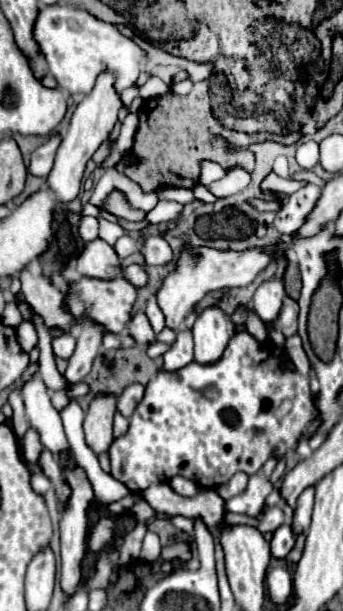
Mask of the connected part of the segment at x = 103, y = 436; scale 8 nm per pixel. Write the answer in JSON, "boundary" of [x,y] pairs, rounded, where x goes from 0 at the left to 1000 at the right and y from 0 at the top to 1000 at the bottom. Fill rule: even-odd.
{"boundary":[[[277,648],[254,671],[254,730],[277,743],[300,743],[318,736],[329,723],[329,678],[341,671],[335,648]]]}

